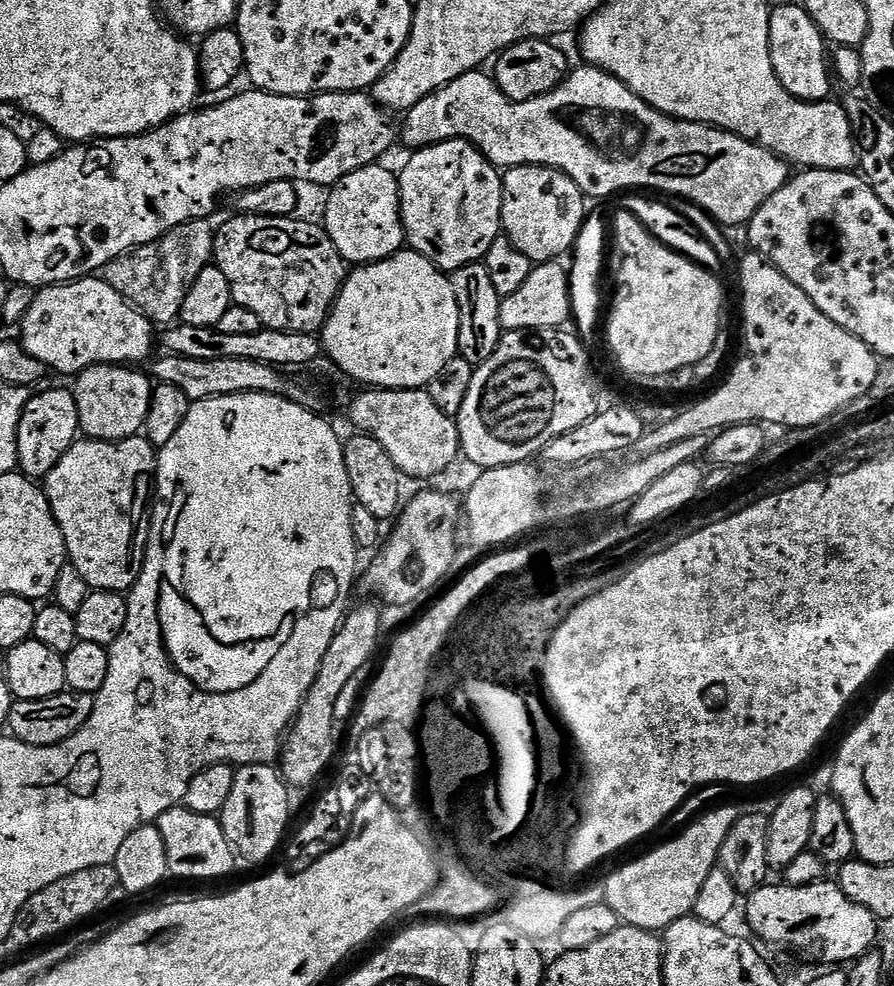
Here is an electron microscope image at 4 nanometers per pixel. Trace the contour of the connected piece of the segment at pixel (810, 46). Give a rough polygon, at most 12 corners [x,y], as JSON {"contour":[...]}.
{"contour":[[799,3],[771,9],[770,58],[799,100],[833,95],[830,52]]}

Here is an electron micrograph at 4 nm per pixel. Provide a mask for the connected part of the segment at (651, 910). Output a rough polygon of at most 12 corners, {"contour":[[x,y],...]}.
{"contour":[[741,809],[621,866],[602,900],[659,933],[692,912]]}

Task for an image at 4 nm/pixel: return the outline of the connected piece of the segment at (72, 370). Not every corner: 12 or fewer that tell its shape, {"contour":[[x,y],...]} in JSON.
{"contour":[[102,278],[39,289],[24,349],[53,373],[139,365],[152,321]]}

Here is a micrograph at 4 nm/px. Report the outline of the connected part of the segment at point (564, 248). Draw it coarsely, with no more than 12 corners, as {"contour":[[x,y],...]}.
{"contour":[[556,168],[503,173],[502,232],[533,265],[573,251],[586,197]]}

